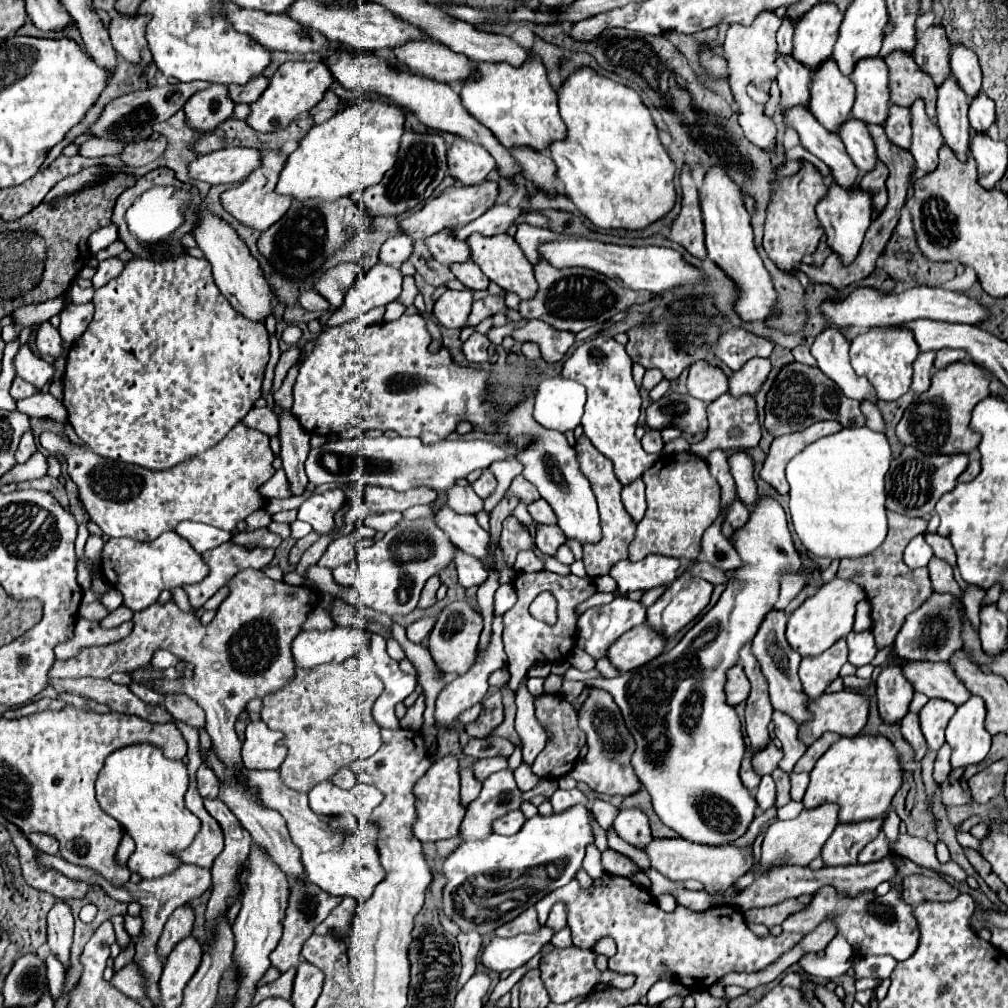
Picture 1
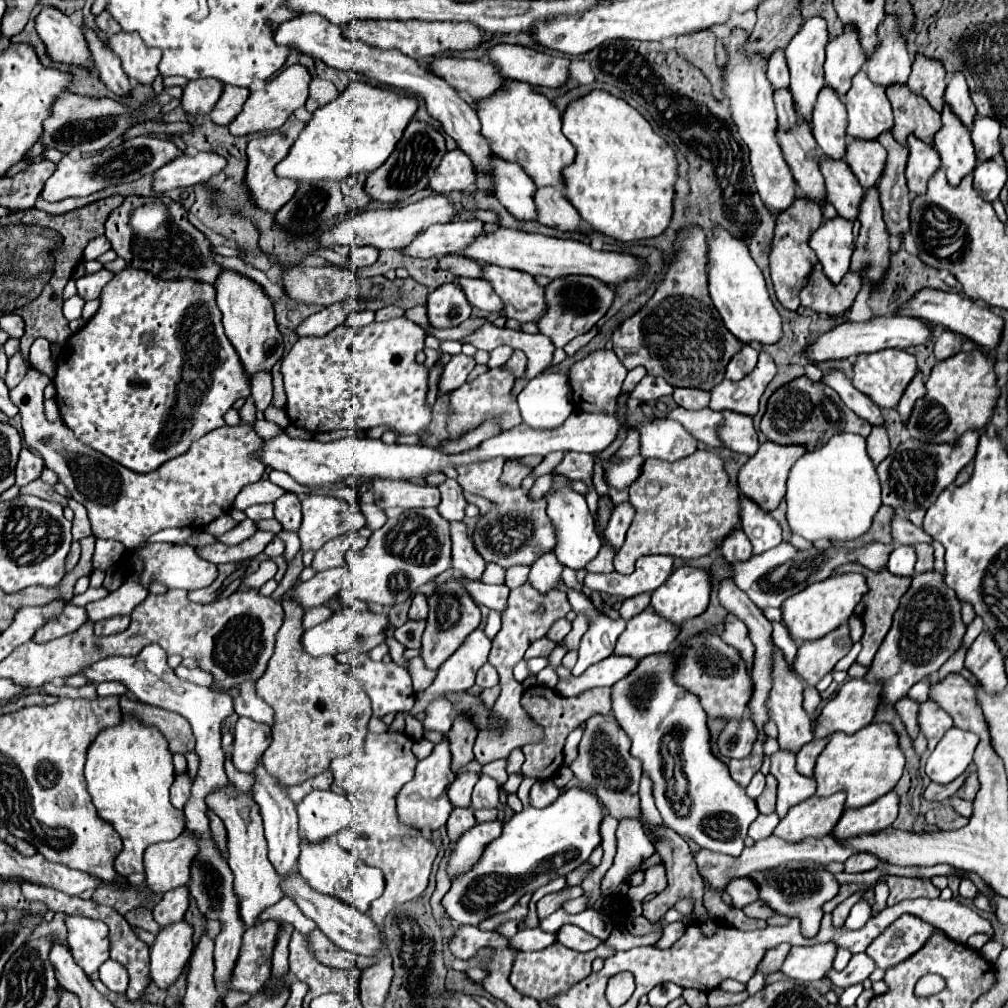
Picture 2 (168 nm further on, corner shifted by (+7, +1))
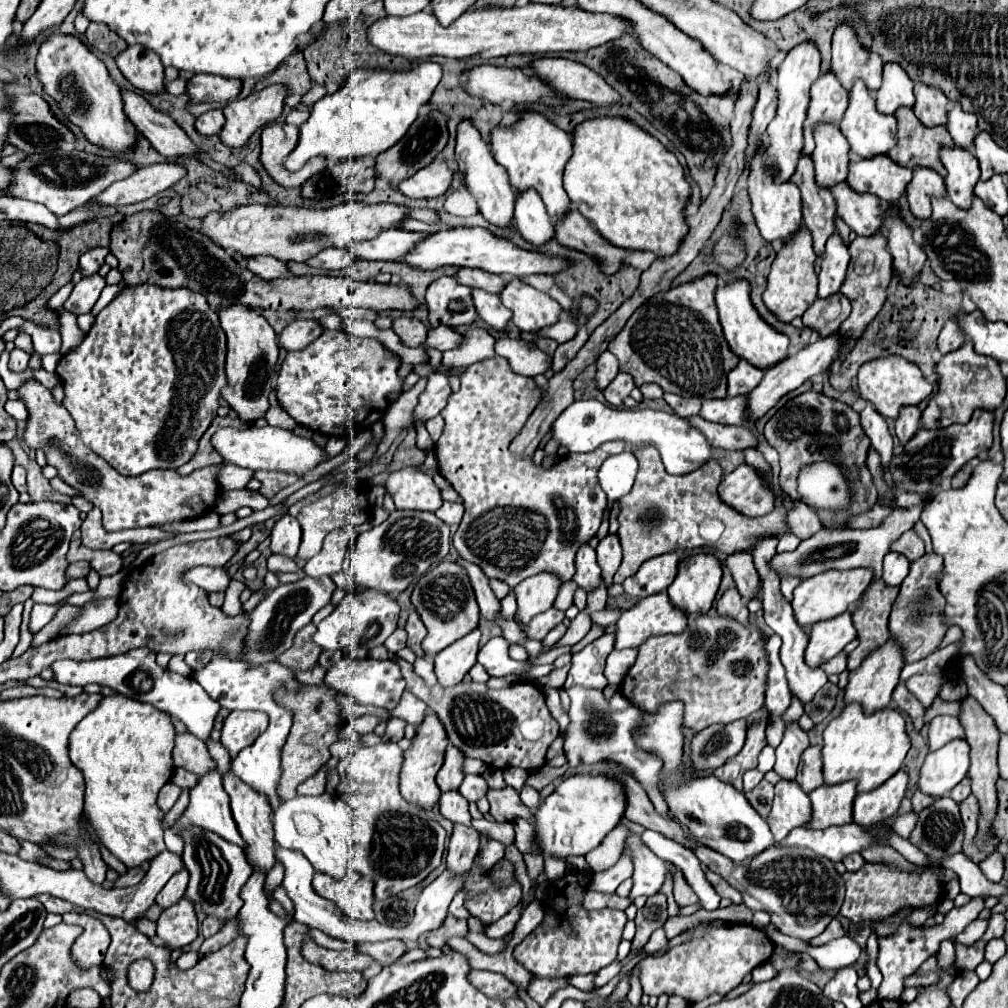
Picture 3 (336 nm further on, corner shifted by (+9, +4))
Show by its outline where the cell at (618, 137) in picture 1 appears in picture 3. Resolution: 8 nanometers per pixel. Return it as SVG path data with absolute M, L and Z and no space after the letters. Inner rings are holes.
M623 118L587 120L575 128L573 156L565 166L563 180L569 200L575 204L573 208L581 212L613 246L627 250L649 250L657 254L657 258L663 258L673 256L683 238L689 234L683 210L691 198L691 186L685 180L679 160L657 138Z

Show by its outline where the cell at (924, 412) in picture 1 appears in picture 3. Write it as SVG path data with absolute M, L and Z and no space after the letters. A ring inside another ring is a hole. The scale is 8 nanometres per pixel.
M967 340L959 350L945 354L935 368L939 374L939 390L931 396L929 406L923 410L923 418L921 418L923 428L937 430L951 424L965 424L969 422L975 408L995 410L1007 394L1007 382L1003 382L999 362L989 356L977 354L973 350L971 340Z

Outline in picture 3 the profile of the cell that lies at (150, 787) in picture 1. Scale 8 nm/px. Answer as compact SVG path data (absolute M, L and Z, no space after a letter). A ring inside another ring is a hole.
M121 694L107 696L99 706L89 712L83 722L69 736L69 758L77 766L85 780L85 812L89 822L97 830L101 842L127 866L141 866L147 860L153 860L165 850L163 844L163 812L157 808L157 792L173 776L173 744L175 728L167 712L157 710L151 704L143 704Z

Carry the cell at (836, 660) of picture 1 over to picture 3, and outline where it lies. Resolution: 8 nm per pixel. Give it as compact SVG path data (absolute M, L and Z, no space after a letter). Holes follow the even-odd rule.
M849 612L837 618L829 618L829 620L813 624L809 646L805 650L805 662L817 668L821 662L839 654L855 636L857 636L857 630L851 622Z

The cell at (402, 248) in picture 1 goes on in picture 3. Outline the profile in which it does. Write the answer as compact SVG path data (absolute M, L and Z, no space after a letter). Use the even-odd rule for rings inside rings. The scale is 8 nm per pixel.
M321 250L321 254L307 258L305 264L313 268L325 268L325 270L337 270L337 268L347 268L353 262L353 256L349 250Z

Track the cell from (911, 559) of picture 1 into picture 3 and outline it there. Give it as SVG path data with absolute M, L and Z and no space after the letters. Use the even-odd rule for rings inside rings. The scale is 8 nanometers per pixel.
M889 552L885 556L885 562L883 562L883 582L887 586L901 586L901 582L905 580L909 572L909 560L903 556L903 554L897 554L897 552Z

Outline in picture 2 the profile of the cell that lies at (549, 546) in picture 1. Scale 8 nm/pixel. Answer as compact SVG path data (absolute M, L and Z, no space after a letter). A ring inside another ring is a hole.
M543 553L533 565L531 565L531 585L535 585L535 589L541 589L541 593L545 593L547 589L555 589L557 581L561 579L561 563L557 561L555 553Z

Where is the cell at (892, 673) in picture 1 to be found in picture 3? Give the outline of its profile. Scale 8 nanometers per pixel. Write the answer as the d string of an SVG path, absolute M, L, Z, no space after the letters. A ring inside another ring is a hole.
M935 552L923 554L919 560L911 562L909 574L903 580L899 588L899 596L893 604L889 616L889 630L891 630L891 638L903 646L905 662L917 662L929 656L939 646L939 642L947 632L947 626L941 626L941 610L945 606L945 598L941 598L941 592L937 590L937 582L933 582L931 578L937 572L941 572L941 556Z

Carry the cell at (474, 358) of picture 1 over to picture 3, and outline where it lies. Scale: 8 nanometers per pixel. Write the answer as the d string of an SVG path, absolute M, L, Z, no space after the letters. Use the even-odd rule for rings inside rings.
M433 372L429 376L427 388L419 396L419 404L415 406L413 426L417 426L419 422L427 422L427 420L435 418L445 408L449 394L451 394L449 378L443 372Z

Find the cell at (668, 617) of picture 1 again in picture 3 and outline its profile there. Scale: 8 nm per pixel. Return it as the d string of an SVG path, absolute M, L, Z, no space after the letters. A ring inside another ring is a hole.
M699 552L679 564L675 582L667 588L671 602L687 614L705 614L711 610L721 584L721 562L717 556Z

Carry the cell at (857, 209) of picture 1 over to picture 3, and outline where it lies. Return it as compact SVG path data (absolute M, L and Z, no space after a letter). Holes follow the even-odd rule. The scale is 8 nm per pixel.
M833 234L829 238L825 254L821 256L821 272L819 272L819 298L827 298L831 294L837 294L847 272L849 264L849 250L841 242L839 234Z

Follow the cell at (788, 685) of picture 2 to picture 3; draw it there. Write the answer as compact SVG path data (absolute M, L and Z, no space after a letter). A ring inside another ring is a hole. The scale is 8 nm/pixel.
M789 724L783 736L783 742L777 746L777 762L773 770L783 778L783 780L795 780L797 776L797 766L801 760L803 750L809 748L809 738L807 732L799 728L799 724Z

